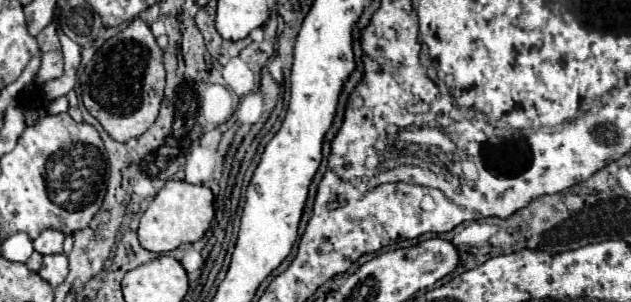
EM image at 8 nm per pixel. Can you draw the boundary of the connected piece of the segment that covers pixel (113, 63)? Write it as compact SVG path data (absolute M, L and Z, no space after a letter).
M134 19L96 51L86 73L82 73L82 103L114 141L126 143L128 139L140 137L156 121L164 93L164 77L162 49L150 27L142 19Z

